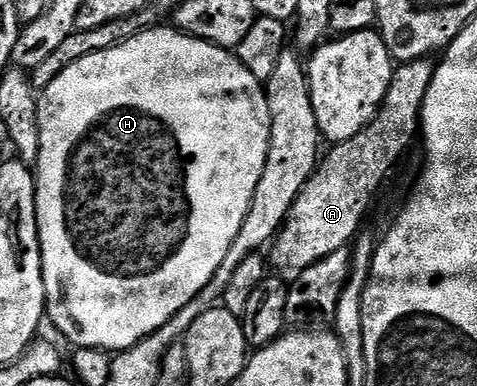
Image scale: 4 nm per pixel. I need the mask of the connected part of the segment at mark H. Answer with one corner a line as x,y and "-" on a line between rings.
165,27
148,28
121,44
71,62
40,93
37,102
37,236
41,239
45,310
48,323
53,323
70,340
70,345
79,348
103,348
110,354
119,353
162,328
176,312
187,306
187,302
194,300
205,289
207,282
211,282
215,270
219,270
219,262
227,258
227,250
231,250
231,242
235,242
239,226
243,226
243,218
247,218
255,186
259,186
259,178
267,162
271,118
262,81
257,80
251,70
244,68
230,49
187,36
177,31
176,27

